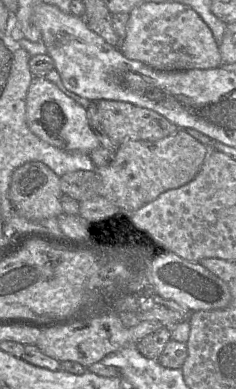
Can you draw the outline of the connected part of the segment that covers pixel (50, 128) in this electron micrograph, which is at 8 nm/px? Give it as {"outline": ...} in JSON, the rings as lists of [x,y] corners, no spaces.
{"outline":[[[35,77],[28,89],[26,121],[33,134],[59,149],[90,153],[101,146],[89,124],[87,109],[45,77]]]}

